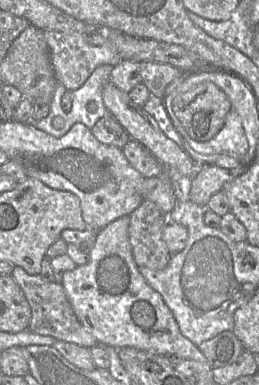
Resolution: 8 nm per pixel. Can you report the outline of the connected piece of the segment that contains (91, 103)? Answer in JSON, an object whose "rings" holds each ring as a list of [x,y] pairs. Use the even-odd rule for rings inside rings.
{"rings":[[[110,64],[98,66],[83,86],[72,91],[72,107],[68,113],[63,111],[61,105],[67,88],[58,84],[50,103],[49,114],[33,125],[56,138],[65,135],[76,123],[92,129],[96,122],[108,113],[103,102],[103,88],[110,82],[113,68]],[[57,116],[64,119],[64,126],[60,129],[55,129],[52,125]]]}

